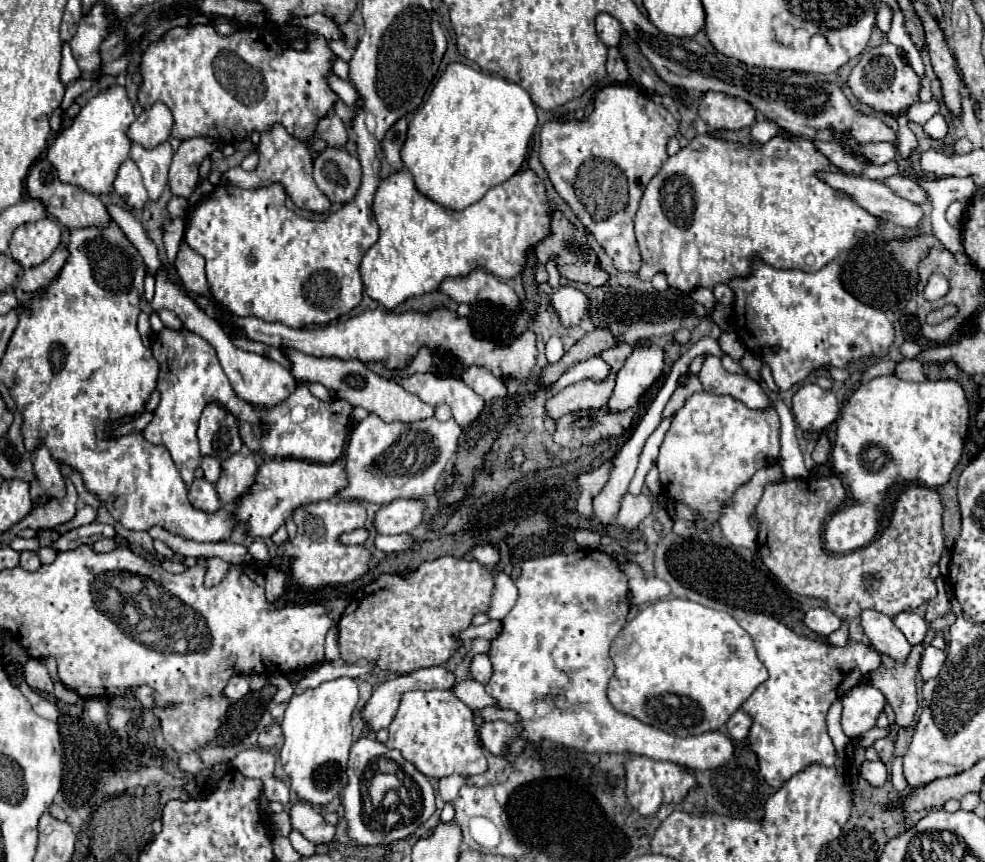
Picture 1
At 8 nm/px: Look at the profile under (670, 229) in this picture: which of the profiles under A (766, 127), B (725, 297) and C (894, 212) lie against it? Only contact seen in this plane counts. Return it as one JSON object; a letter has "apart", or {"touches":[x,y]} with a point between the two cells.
{"A":{"touches":[771,139]},"B":{"touches":[718,284]},"C":{"touches":[843,192]}}

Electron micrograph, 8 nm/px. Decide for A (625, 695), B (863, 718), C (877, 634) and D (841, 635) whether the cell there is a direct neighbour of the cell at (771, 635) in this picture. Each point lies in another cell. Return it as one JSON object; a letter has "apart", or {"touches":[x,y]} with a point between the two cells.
{"A":{"touches":[759,659]},"B":{"touches":[854,687]},"C":{"touches":[875,649]},"D":{"touches":[836,644]}}

